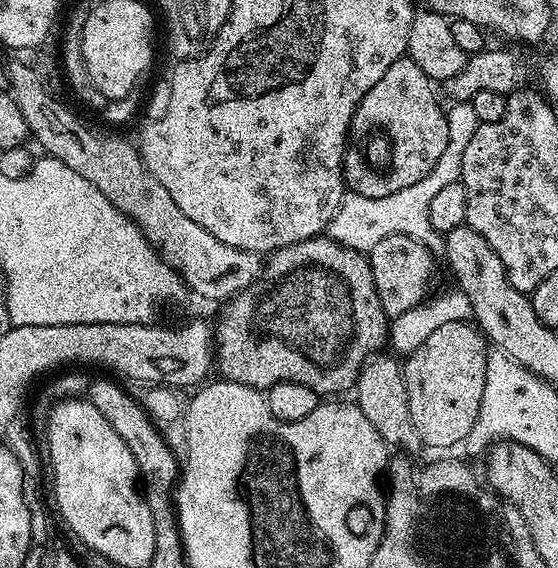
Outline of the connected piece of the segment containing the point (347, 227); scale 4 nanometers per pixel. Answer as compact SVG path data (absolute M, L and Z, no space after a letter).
M457 102L446 107L447 123L449 124L449 144L445 144L445 152L441 152L441 160L417 184L409 184L409 188L401 188L401 192L393 192L393 196L361 196L350 192L344 193L343 203L339 211L333 216L333 220L327 226L326 237L334 242L340 242L342 246L348 246L360 252L370 252L377 240L385 240L385 236L404 234L413 236L421 244L425 244L431 253L439 256L443 254L443 238L439 231L429 224L429 204L433 195L440 188L459 181L461 176L461 160L465 157L465 147L469 145L469 139L473 132L477 132L480 122L477 120L477 112L473 112L470 102Z

